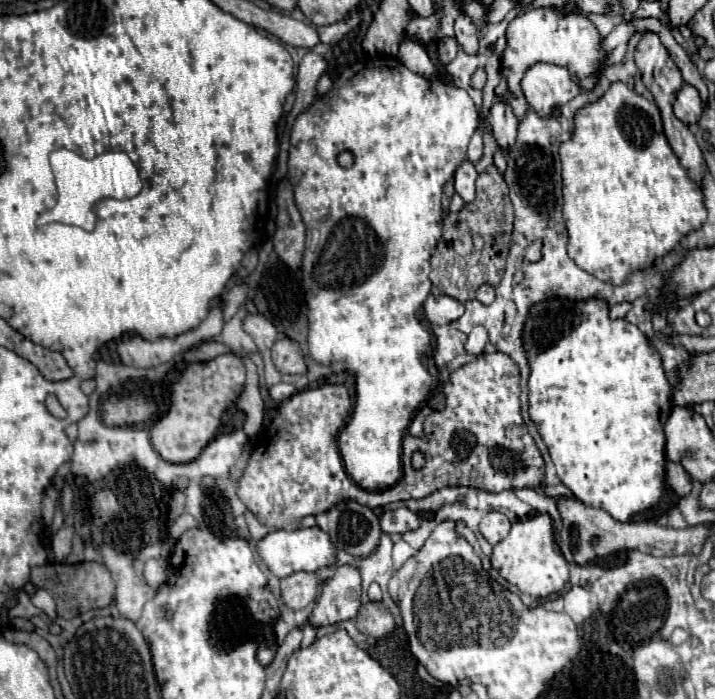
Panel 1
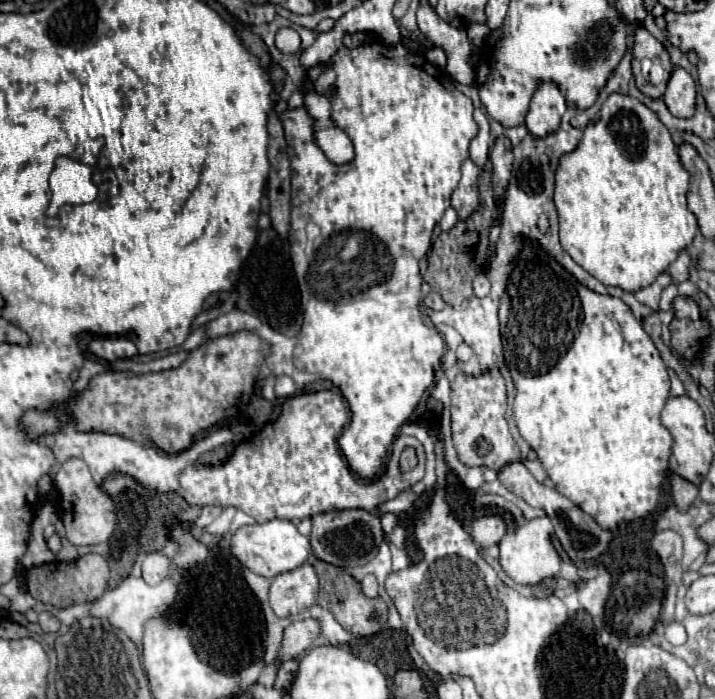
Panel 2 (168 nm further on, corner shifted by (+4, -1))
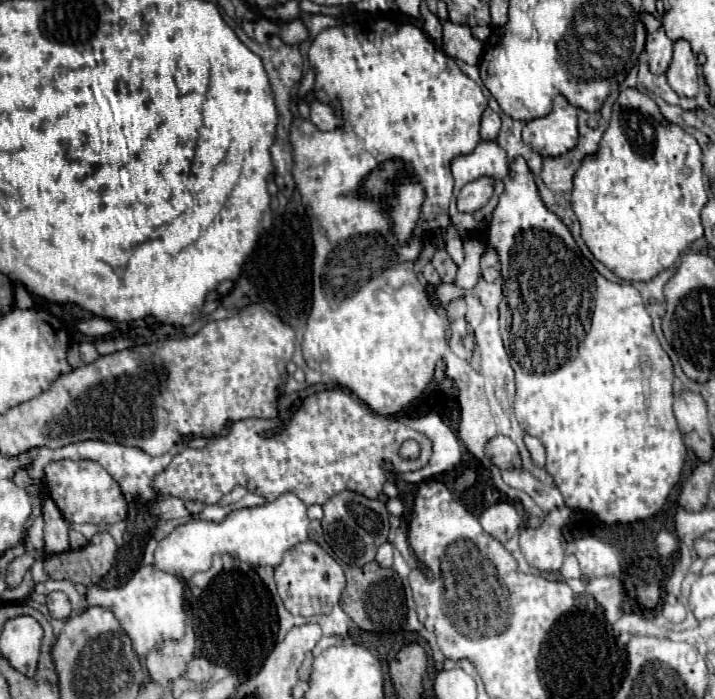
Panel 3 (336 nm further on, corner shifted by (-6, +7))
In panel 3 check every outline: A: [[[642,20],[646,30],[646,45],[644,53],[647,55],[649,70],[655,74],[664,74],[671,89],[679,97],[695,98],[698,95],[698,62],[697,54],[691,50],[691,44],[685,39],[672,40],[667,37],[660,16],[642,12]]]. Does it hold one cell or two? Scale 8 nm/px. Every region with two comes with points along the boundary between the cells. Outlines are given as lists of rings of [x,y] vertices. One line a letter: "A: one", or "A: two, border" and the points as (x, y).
A: two, border (674, 40), (670, 63), (664, 74)

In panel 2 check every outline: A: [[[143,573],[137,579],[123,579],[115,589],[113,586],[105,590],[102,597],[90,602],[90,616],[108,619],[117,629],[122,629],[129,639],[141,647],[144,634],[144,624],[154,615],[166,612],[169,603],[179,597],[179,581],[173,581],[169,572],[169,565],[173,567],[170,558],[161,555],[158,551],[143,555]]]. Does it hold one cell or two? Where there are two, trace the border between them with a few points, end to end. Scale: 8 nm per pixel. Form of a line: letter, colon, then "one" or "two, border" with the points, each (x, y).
A: two, border (169, 575), (166, 575), (154, 585), (149, 584), (139, 576)

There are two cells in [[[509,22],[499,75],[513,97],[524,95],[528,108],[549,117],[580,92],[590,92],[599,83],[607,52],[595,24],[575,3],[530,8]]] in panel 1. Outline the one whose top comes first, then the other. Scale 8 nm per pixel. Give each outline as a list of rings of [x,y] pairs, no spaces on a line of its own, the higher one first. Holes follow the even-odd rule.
[[[575,3],[560,6],[543,6],[530,8],[514,15],[509,22],[505,50],[501,56],[499,75],[506,83],[508,92],[513,97],[521,96],[523,75],[531,66],[540,63],[556,64],[566,68],[571,79],[579,85],[583,92],[590,92],[599,83],[599,75],[604,67],[607,52],[595,24],[581,12]]]
[[[540,63],[535,64],[525,72],[521,81],[522,94],[527,100],[528,108],[542,117],[549,117],[557,107],[567,104],[572,98],[582,92],[579,85],[571,79],[569,71],[556,64]]]

